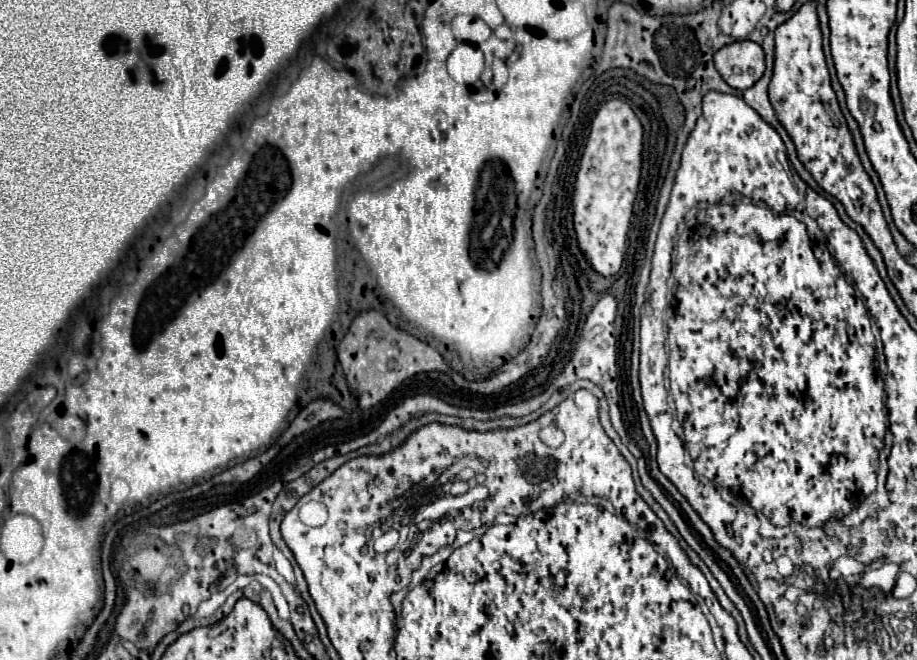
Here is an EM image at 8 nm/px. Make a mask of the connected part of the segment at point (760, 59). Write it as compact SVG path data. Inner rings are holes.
M737 40L723 46L713 56L721 78L737 90L751 88L765 72L763 48L751 40Z

